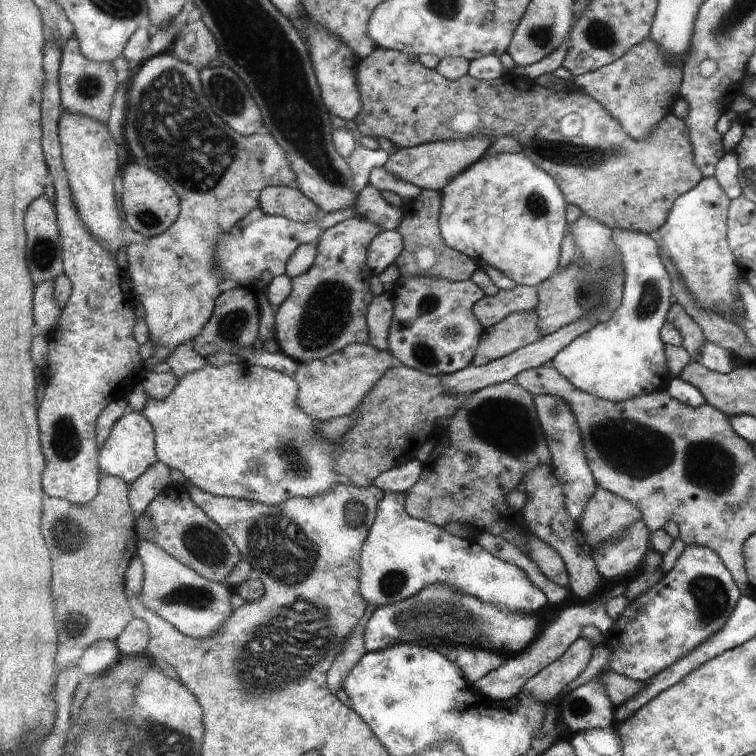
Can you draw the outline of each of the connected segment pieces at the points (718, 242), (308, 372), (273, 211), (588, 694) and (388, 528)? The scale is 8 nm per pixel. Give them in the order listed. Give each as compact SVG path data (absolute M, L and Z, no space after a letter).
M712 175L684 194L671 208L667 222L655 233L661 248L673 260L680 280L703 309L714 311L732 322L737 297L737 279L740 278L734 252L727 240L731 200L719 181Z
M351 344L326 358L298 363L294 378L300 382L299 408L314 422L352 416L371 388L395 363L389 351L379 351L370 344Z
M271 186L263 188L260 208L269 215L280 215L299 223L315 218L319 207L296 186Z
M601 676L594 677L590 686L584 684L564 694L558 703L562 722L570 732L612 727L612 702L601 683Z
M385 494L377 511L376 528L371 528L372 540L368 540L368 548L364 548L364 596L368 602L375 602L377 606L392 604L415 595L427 584L446 581L461 591L480 597L480 600L492 601L509 609L524 609L534 613L547 604L547 595L519 565L500 560L473 538L453 535L440 525L411 517L404 510L403 500L404 496L400 494Z

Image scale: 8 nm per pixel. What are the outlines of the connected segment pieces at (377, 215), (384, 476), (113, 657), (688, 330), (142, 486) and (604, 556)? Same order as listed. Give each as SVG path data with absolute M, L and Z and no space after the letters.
M370 182L358 193L355 209L357 214L379 225L384 231L396 229L404 215L402 207L390 205Z
M417 458L386 470L374 480L373 484L384 492L392 491L403 494L411 488L420 477L423 463Z
M102 639L83 652L78 665L82 669L83 675L105 674L121 659L121 652L115 641Z
M678 303L672 304L668 320L681 332L681 345L689 352L689 355L692 356L692 361L697 361L699 359L701 346L704 345L703 342L706 341L699 324L696 324L694 319Z
M159 459L130 484L126 498L135 526L147 510L148 503L170 484L170 469Z
M640 519L618 543L606 543L593 553L593 557L603 581L636 572L644 554L650 546L650 530Z

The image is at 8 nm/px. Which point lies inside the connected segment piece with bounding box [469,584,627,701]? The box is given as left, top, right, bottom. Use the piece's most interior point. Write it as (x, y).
(504, 683)

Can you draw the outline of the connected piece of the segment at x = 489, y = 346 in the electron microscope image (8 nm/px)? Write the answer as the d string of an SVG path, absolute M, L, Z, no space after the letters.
M534 311L512 313L494 327L484 330L472 364L485 365L540 340L537 320Z

